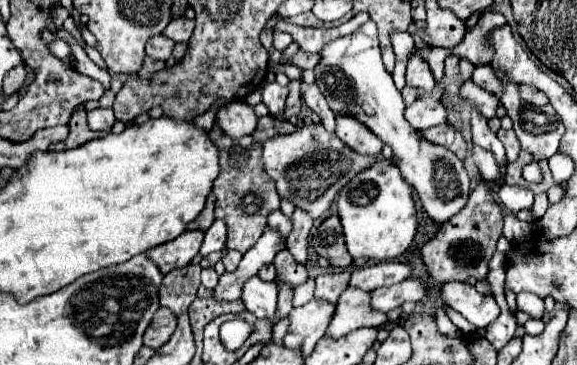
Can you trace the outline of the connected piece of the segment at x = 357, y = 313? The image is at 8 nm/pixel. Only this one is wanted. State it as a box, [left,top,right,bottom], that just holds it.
[325,288,387,338]

